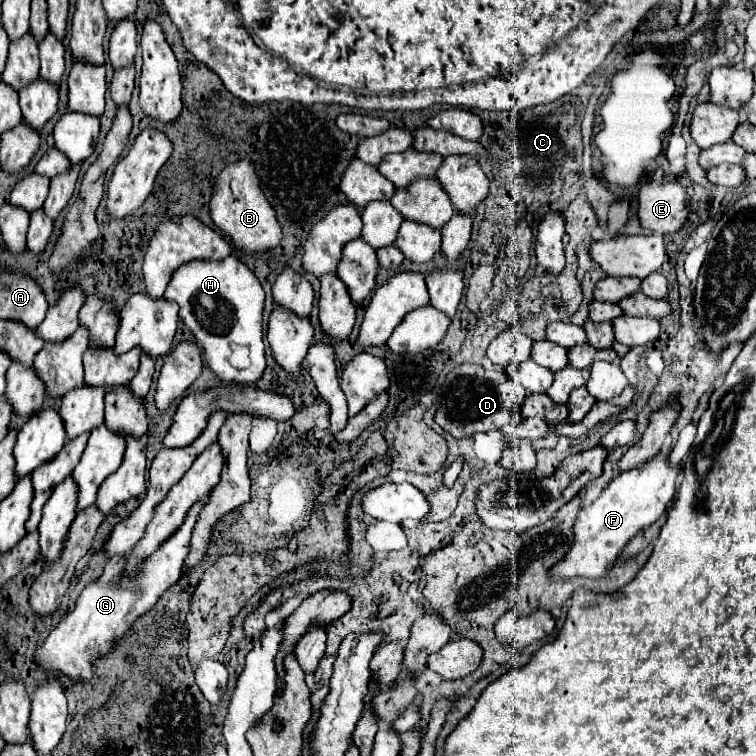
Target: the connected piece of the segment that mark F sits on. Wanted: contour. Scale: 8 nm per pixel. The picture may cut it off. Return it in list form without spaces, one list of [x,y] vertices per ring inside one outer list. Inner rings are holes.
[[[667,447],[651,457],[645,465],[639,465],[631,471],[623,471],[617,475],[601,495],[587,507],[579,511],[575,523],[575,539],[569,553],[551,569],[553,579],[573,579],[573,577],[603,577],[611,569],[613,561],[621,555],[621,549],[629,543],[637,531],[647,529],[659,515],[667,509],[669,501],[677,491],[677,477],[681,473],[681,465],[669,461]]]

